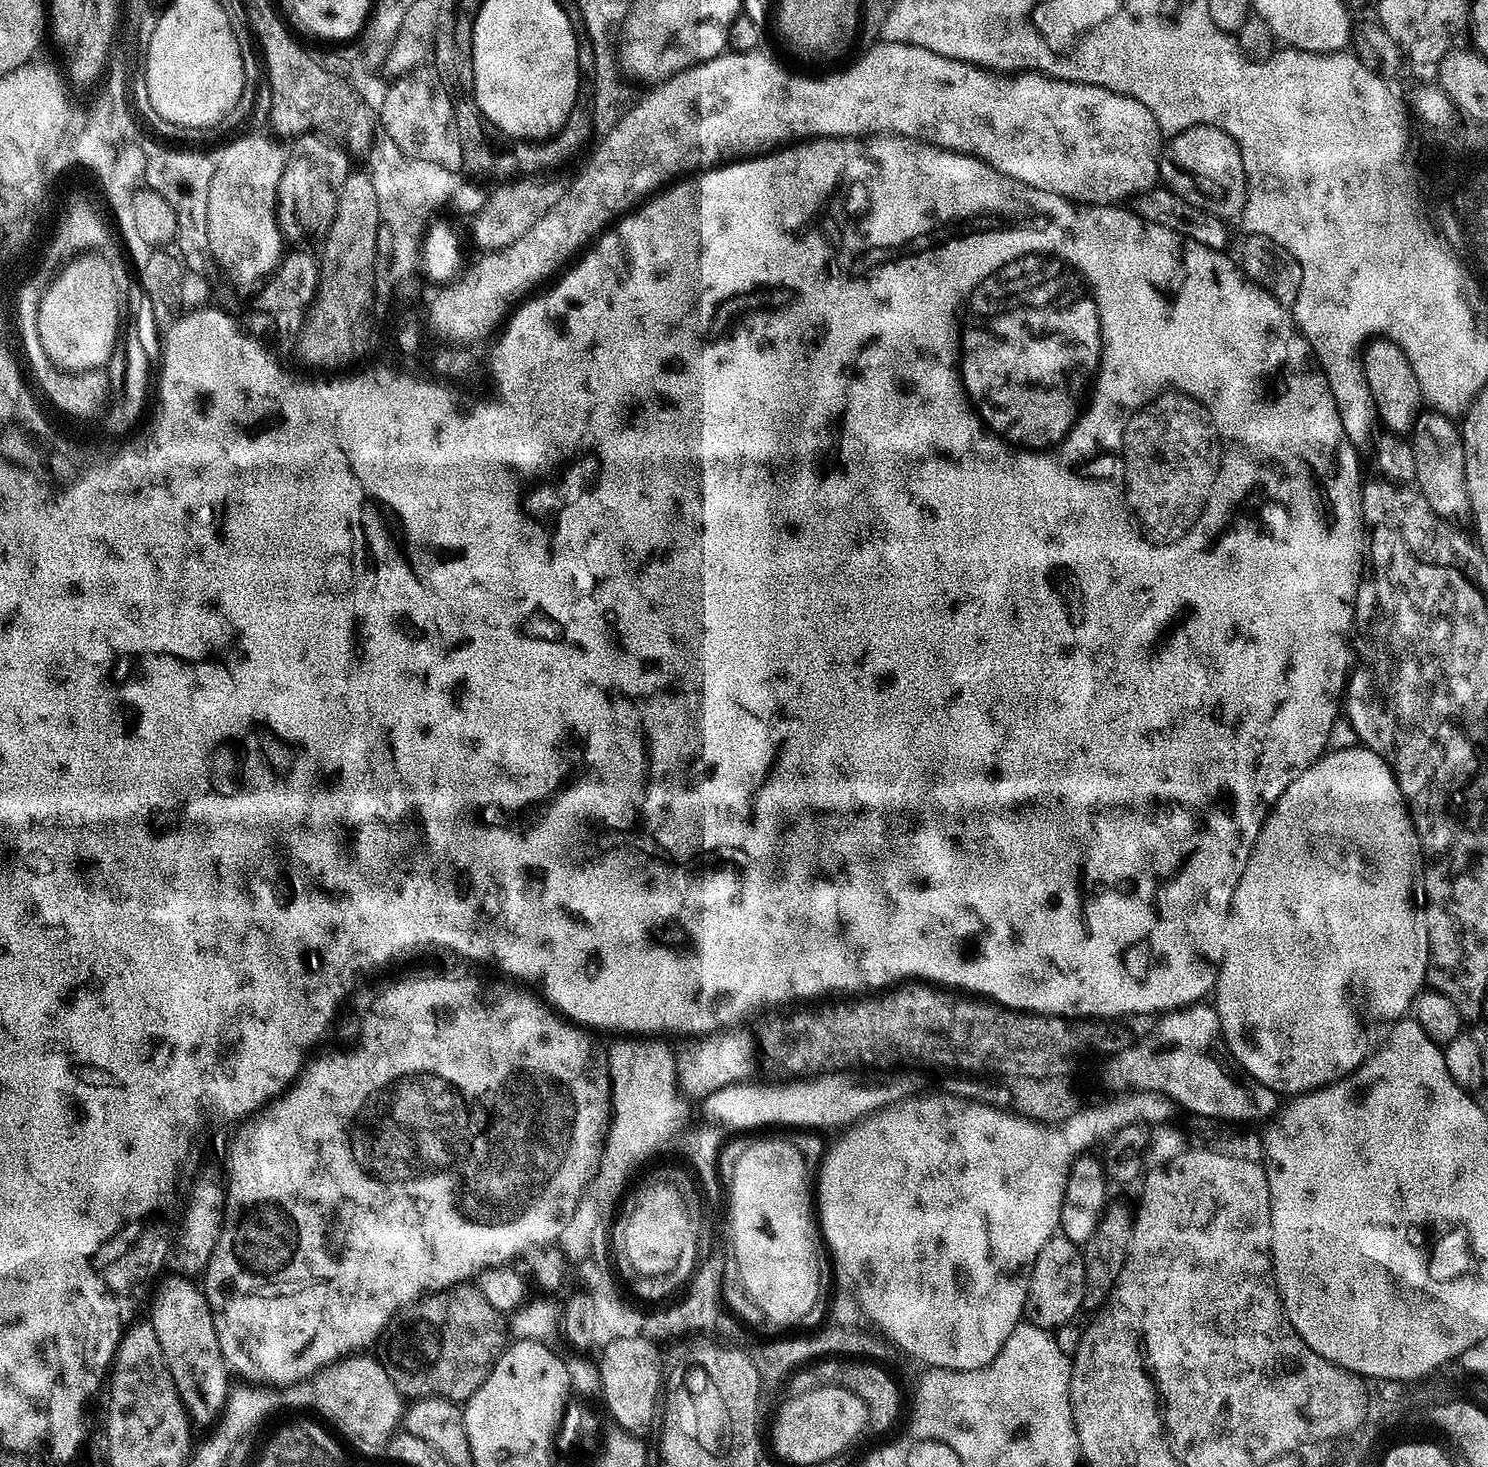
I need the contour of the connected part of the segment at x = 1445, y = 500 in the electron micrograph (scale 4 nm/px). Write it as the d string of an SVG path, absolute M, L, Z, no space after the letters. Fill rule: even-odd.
M1435 410L1421 411L1410 429L1410 441L1414 452L1416 476L1415 487L1430 502L1439 516L1457 518L1468 516L1470 498L1466 486L1466 462L1464 461L1461 429L1453 417Z

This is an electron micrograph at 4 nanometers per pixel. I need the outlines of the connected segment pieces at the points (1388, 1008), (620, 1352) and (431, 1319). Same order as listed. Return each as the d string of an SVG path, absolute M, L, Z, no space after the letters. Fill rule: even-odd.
M1363 746L1355 747L1340 748L1337 752L1329 751L1321 756L1276 799L1272 811L1264 819L1262 830L1256 834L1256 845L1232 895L1228 941L1224 961L1218 966L1214 1007L1221 1019L1221 1030L1230 1054L1262 1086L1269 1087L1284 1098L1315 1092L1355 1072L1370 1052L1370 1048L1364 1045L1364 1028L1356 1012L1369 1012L1380 1020L1395 1022L1413 1007L1413 1001L1428 979L1428 923L1424 921L1423 907L1418 906L1417 900L1416 908L1416 900L1412 897L1415 892L1417 895L1426 863L1420 851L1420 839L1390 765L1376 752Z
M616 1340L606 1345L599 1353L598 1371L600 1382L598 1392L604 1395L604 1404L612 1415L617 1429L631 1436L647 1437L652 1423L658 1420L658 1401L662 1396L662 1352L650 1340Z
M465 1282L454 1288L444 1288L441 1292L430 1292L396 1315L384 1327L384 1334L378 1341L378 1359L386 1374L390 1374L390 1382L394 1382L400 1395L409 1401L437 1398L466 1402L474 1390L486 1382L509 1340L510 1324L505 1313L495 1309L479 1287Z

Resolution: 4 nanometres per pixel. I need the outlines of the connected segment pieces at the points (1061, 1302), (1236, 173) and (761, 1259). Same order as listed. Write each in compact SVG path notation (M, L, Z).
M1057 1234L1042 1246L1038 1258L1032 1267L1032 1277L1028 1283L1028 1301L1024 1307L1027 1323L1057 1330L1063 1324L1068 1324L1076 1316L1076 1311L1084 1308L1084 1253L1074 1242L1067 1240L1063 1234Z
M1209 124L1187 128L1185 132L1179 132L1167 141L1160 157L1160 180L1179 196L1186 198L1186 202L1225 218L1239 217L1248 197L1248 175L1244 172L1240 147L1234 142L1234 138L1230 138L1230 134Z
M787 1139L784 1140L760 1140L757 1144L745 1147L732 1166L732 1179L730 1181L730 1191L733 1200L728 1202L728 1214L732 1217L732 1230L730 1235L731 1255L736 1261L742 1282L750 1294L752 1301L760 1308L761 1317L765 1321L773 1320L776 1324L796 1324L799 1320L804 1320L812 1312L812 1307L816 1304L816 1299L820 1296L820 1252L816 1249L818 1244L818 1224L814 1219L814 1196L808 1193L808 1175L810 1169L804 1164L803 1156L795 1146Z

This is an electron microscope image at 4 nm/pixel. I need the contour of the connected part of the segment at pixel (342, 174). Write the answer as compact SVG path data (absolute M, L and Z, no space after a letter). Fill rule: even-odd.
M305 132L303 136L295 137L291 144L287 149L288 161L282 172L276 199L280 231L288 238L300 236L303 232L320 231L320 234L326 234L338 210L338 194L342 194L342 182L346 182L350 171L349 153L327 135L314 132Z

